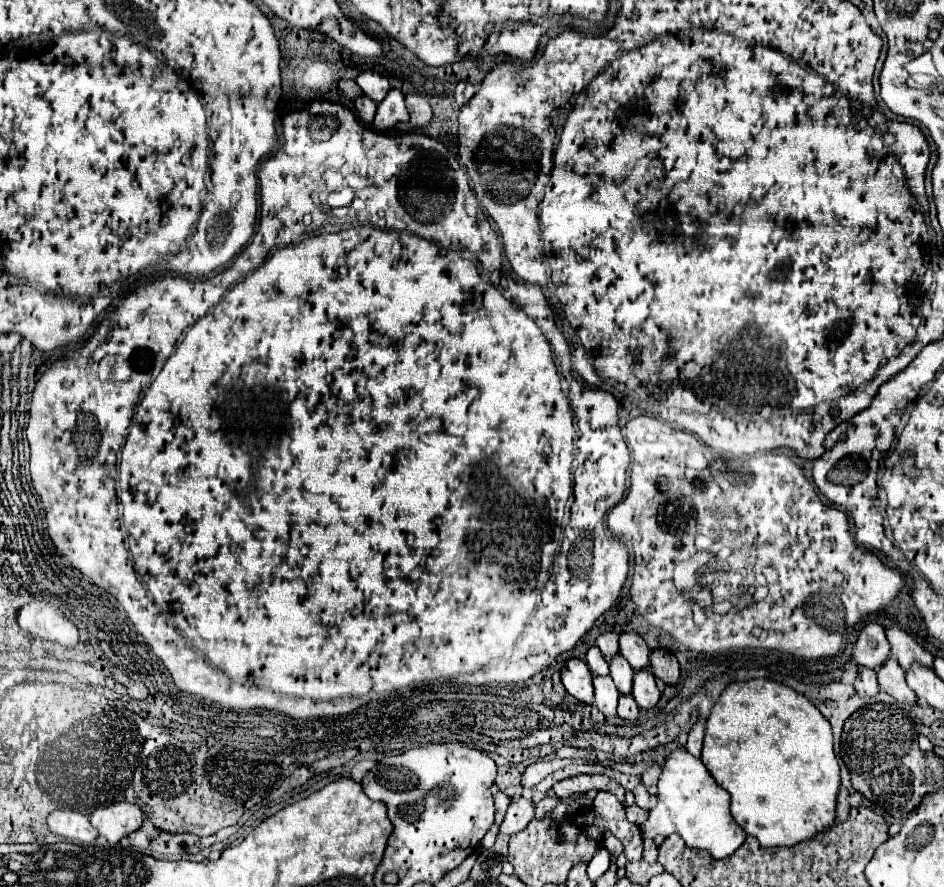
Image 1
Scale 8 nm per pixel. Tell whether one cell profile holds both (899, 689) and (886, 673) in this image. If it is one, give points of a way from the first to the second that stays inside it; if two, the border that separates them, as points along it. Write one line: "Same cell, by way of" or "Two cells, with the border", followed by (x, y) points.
Same cell, by way of (890, 682)

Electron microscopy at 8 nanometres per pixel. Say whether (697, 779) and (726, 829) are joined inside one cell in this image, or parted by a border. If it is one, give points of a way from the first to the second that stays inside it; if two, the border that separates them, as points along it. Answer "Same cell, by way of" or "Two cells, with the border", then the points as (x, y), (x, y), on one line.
Same cell, by way of (693, 793)

